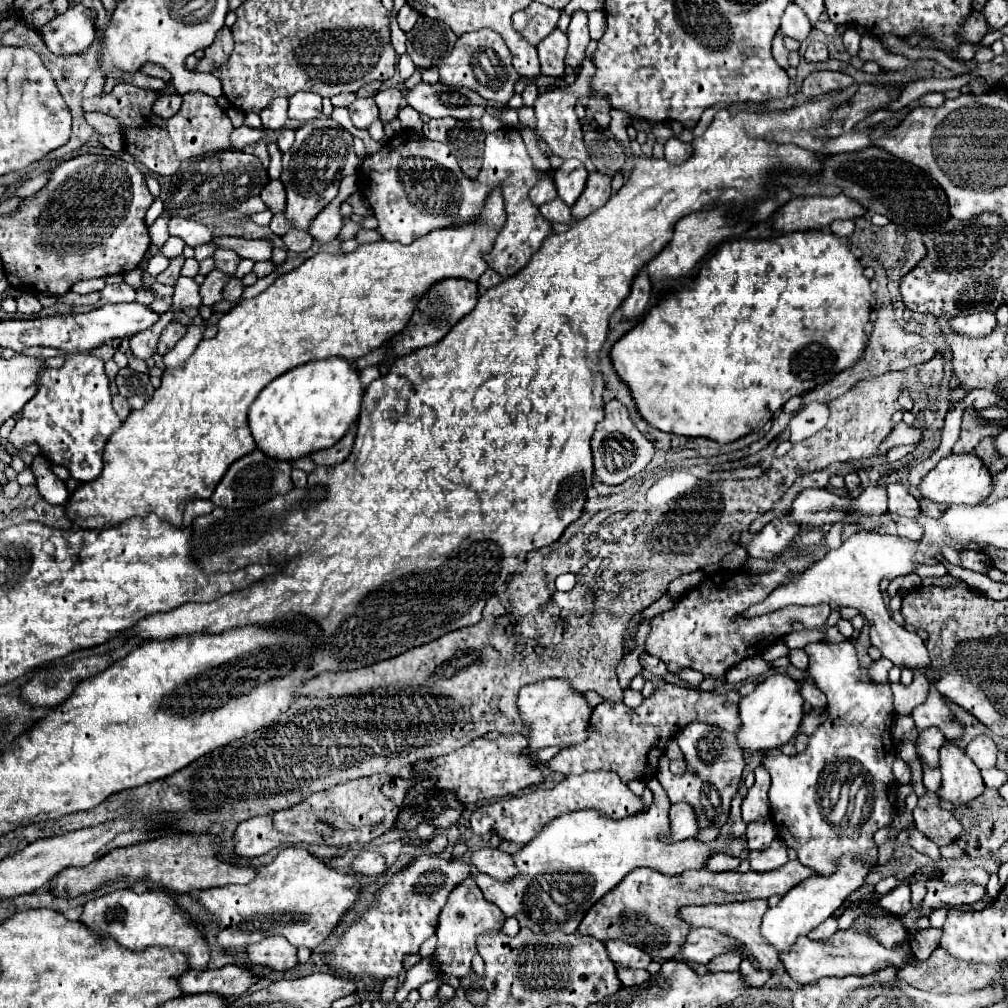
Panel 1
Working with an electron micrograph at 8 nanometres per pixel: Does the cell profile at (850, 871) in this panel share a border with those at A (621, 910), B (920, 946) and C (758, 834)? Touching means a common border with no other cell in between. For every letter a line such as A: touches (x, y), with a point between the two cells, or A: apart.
A: touches (798, 884)
B: apart
C: apart

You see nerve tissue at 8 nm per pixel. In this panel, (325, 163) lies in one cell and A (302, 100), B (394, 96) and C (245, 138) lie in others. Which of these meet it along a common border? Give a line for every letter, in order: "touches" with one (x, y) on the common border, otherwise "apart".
A: touches (313, 119)
B: apart
C: apart

